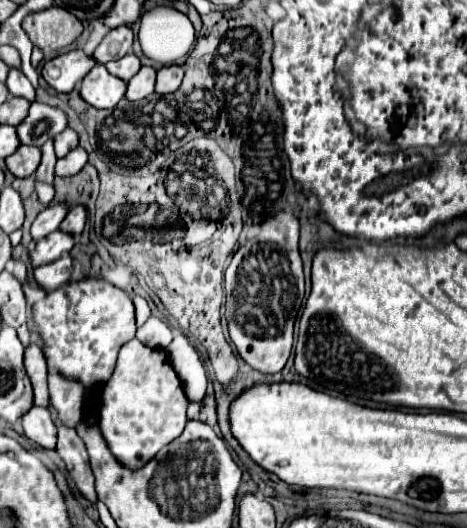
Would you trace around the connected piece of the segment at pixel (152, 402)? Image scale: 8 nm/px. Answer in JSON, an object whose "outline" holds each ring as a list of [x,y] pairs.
{"outline":[[[133,338],[121,348],[111,380],[103,386],[99,430],[117,462],[129,470],[139,470],[155,458],[163,446],[181,436],[187,424],[187,406],[189,400],[183,384],[165,350],[153,350]]]}

